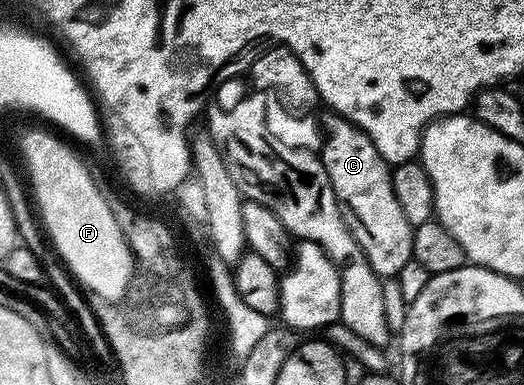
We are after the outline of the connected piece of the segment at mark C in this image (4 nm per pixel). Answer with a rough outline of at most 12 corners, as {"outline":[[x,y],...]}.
{"outline":[[325,113],[318,150],[340,215],[381,279],[412,257],[390,164]]}

